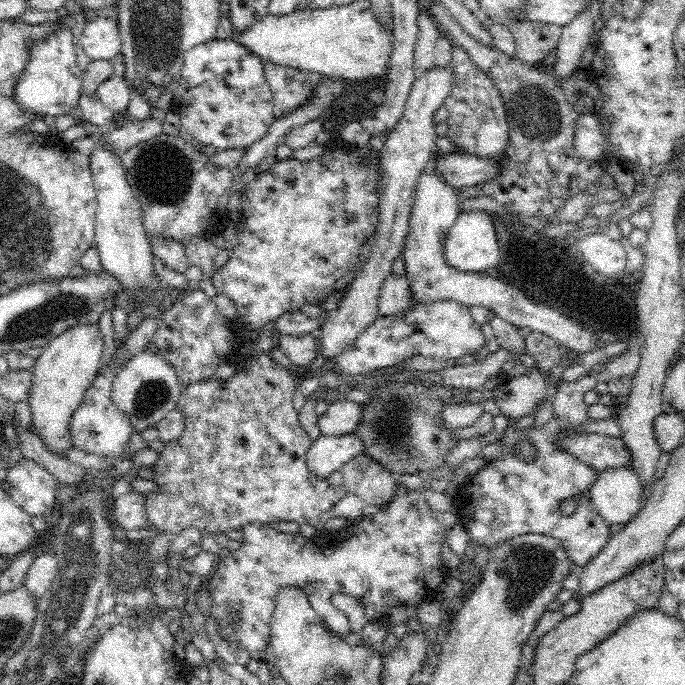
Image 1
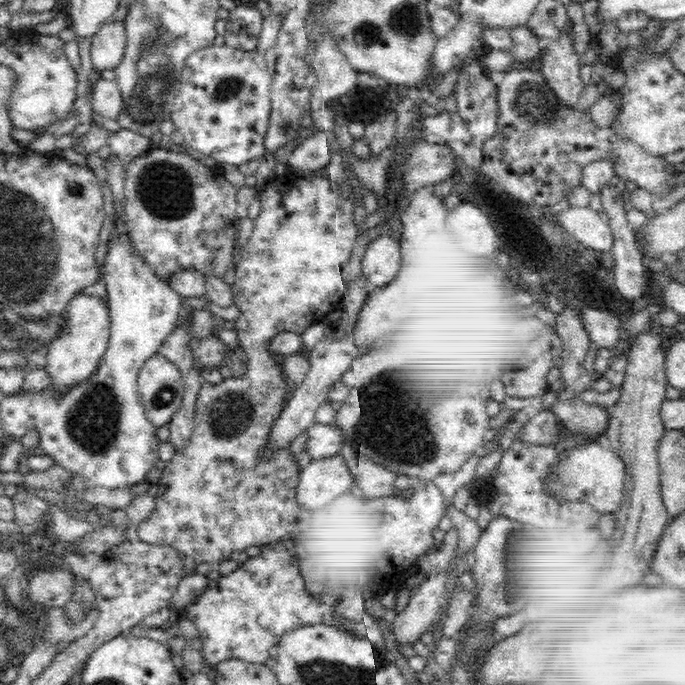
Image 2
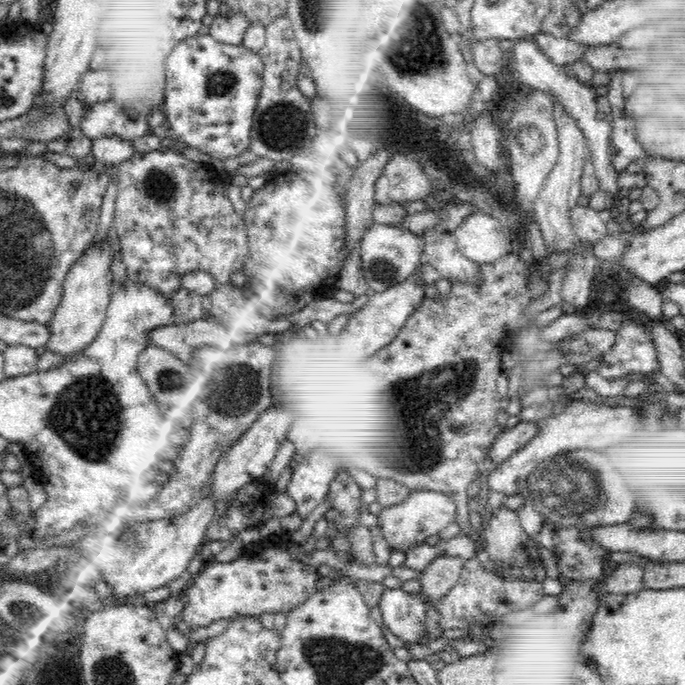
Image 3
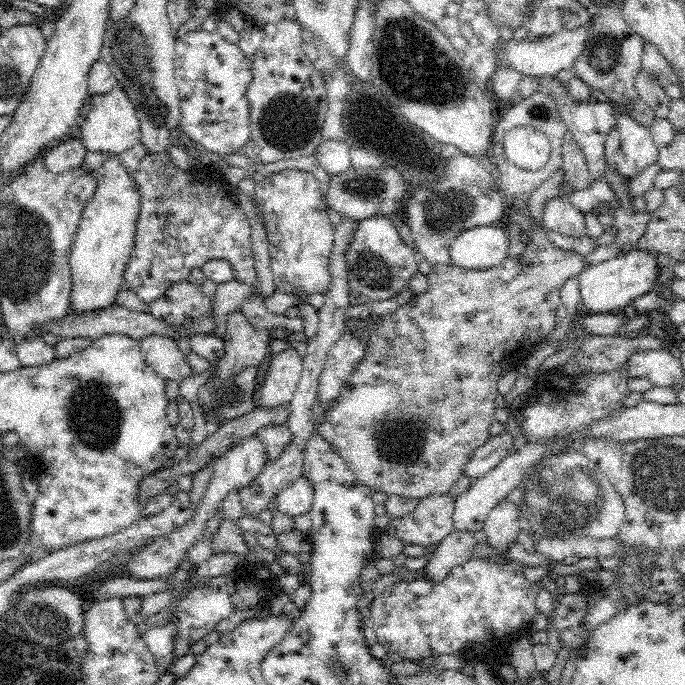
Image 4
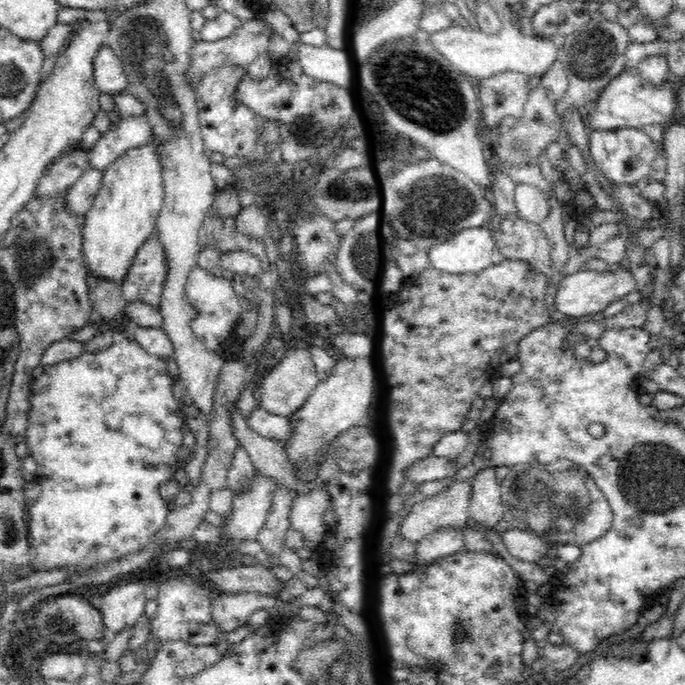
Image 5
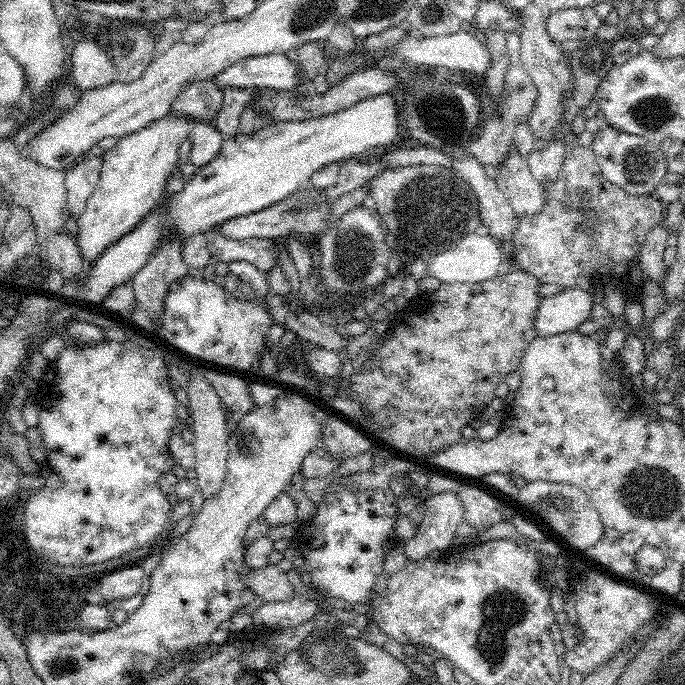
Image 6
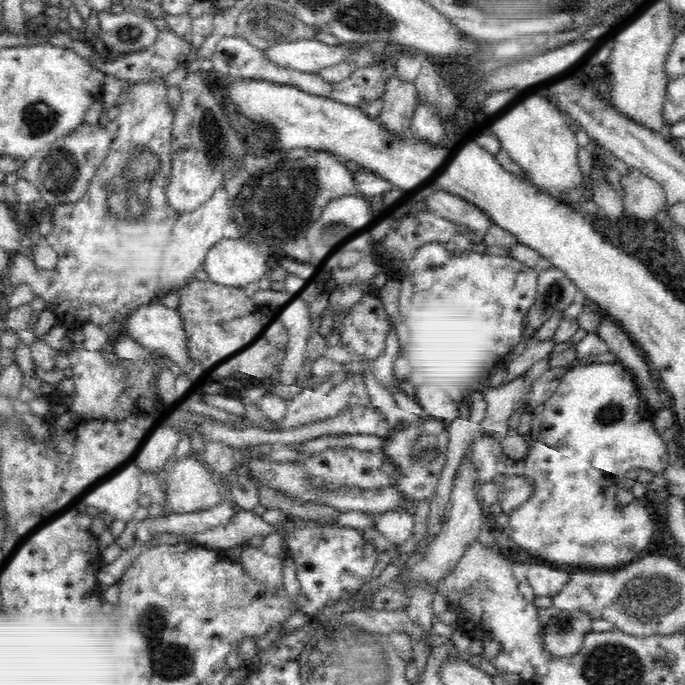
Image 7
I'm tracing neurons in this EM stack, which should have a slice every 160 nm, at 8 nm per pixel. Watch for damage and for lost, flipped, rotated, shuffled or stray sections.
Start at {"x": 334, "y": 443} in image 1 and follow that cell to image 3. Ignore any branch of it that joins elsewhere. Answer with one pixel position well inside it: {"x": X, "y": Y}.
{"x": 308, "y": 484}

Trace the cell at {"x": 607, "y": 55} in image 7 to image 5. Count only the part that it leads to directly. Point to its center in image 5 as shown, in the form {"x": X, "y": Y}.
{"x": 109, "y": 71}

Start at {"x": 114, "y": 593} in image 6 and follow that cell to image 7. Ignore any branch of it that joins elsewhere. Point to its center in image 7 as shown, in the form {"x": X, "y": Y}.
{"x": 544, "y": 582}

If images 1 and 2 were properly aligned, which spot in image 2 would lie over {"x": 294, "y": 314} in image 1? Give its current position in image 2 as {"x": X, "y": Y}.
{"x": 296, "y": 328}

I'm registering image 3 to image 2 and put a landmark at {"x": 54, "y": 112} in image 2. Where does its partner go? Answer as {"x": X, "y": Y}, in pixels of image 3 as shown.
{"x": 48, "y": 106}

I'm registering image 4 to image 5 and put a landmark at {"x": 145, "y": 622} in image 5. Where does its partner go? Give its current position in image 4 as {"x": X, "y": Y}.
{"x": 134, "y": 623}

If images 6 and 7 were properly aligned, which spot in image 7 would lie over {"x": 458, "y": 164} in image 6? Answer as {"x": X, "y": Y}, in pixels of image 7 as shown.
{"x": 240, "y": 168}

